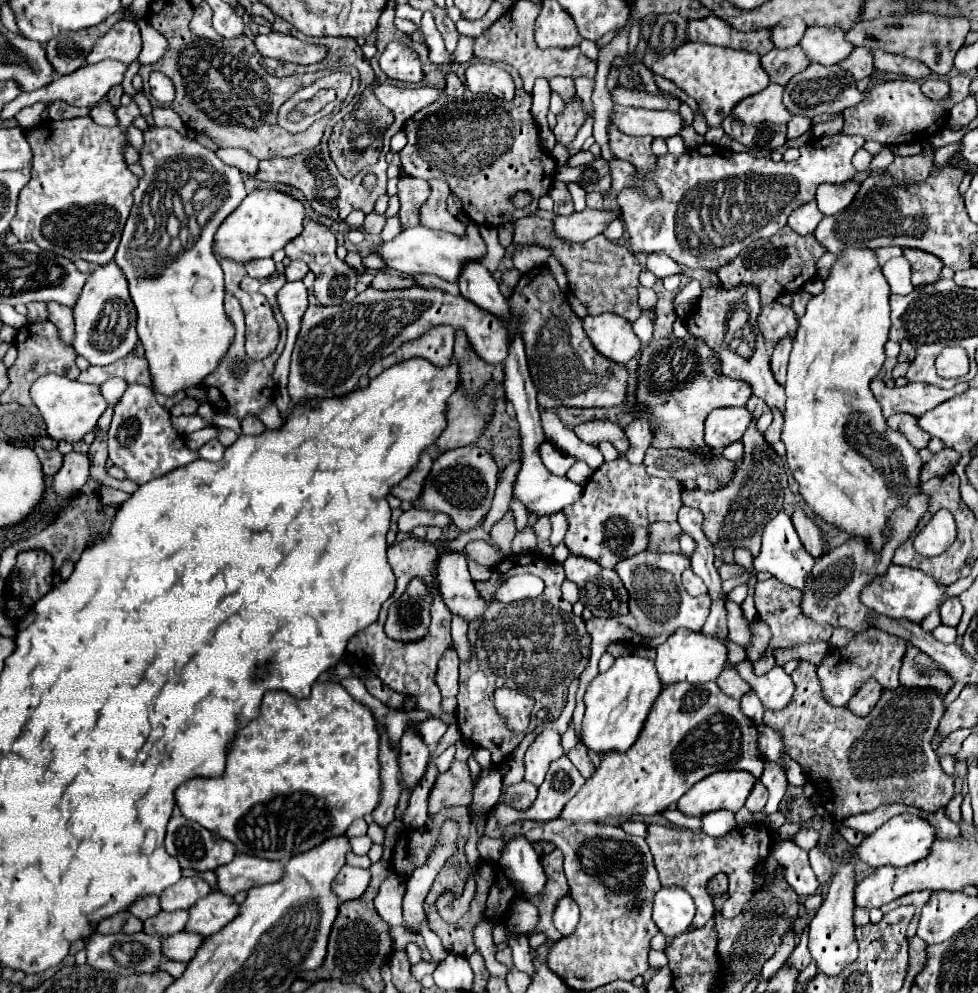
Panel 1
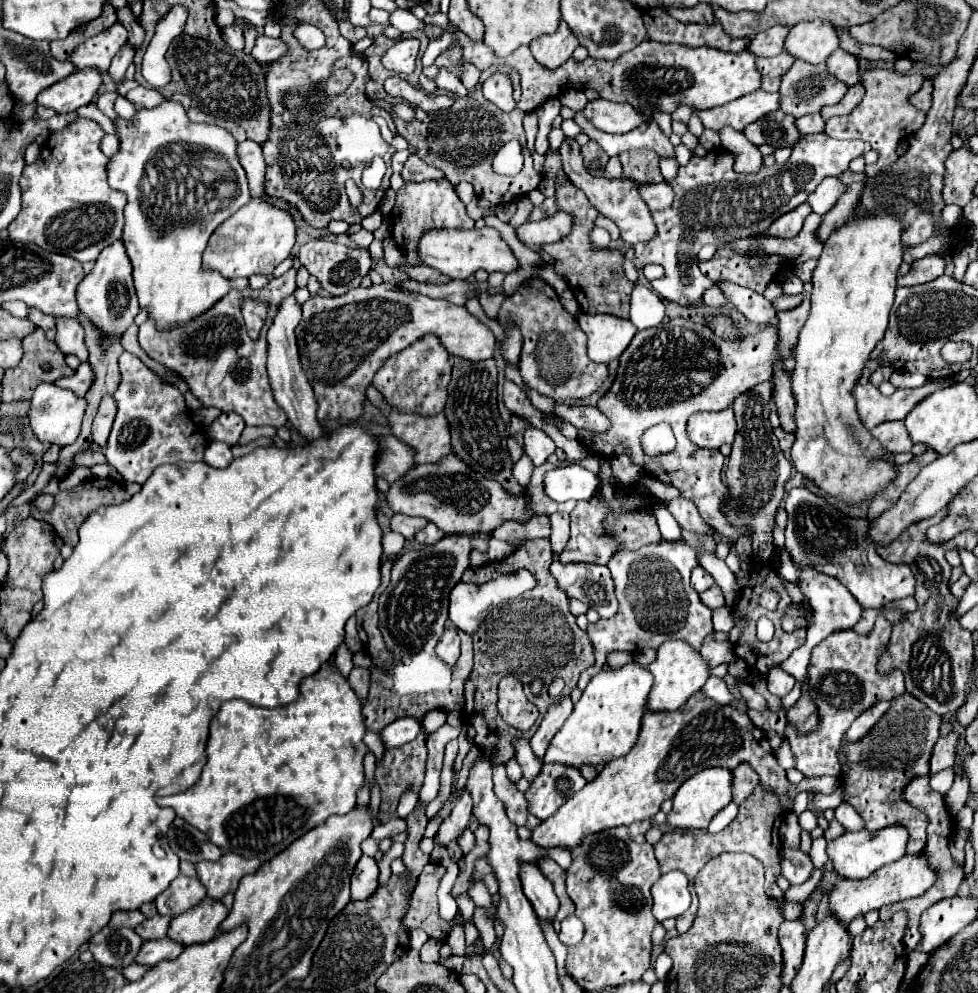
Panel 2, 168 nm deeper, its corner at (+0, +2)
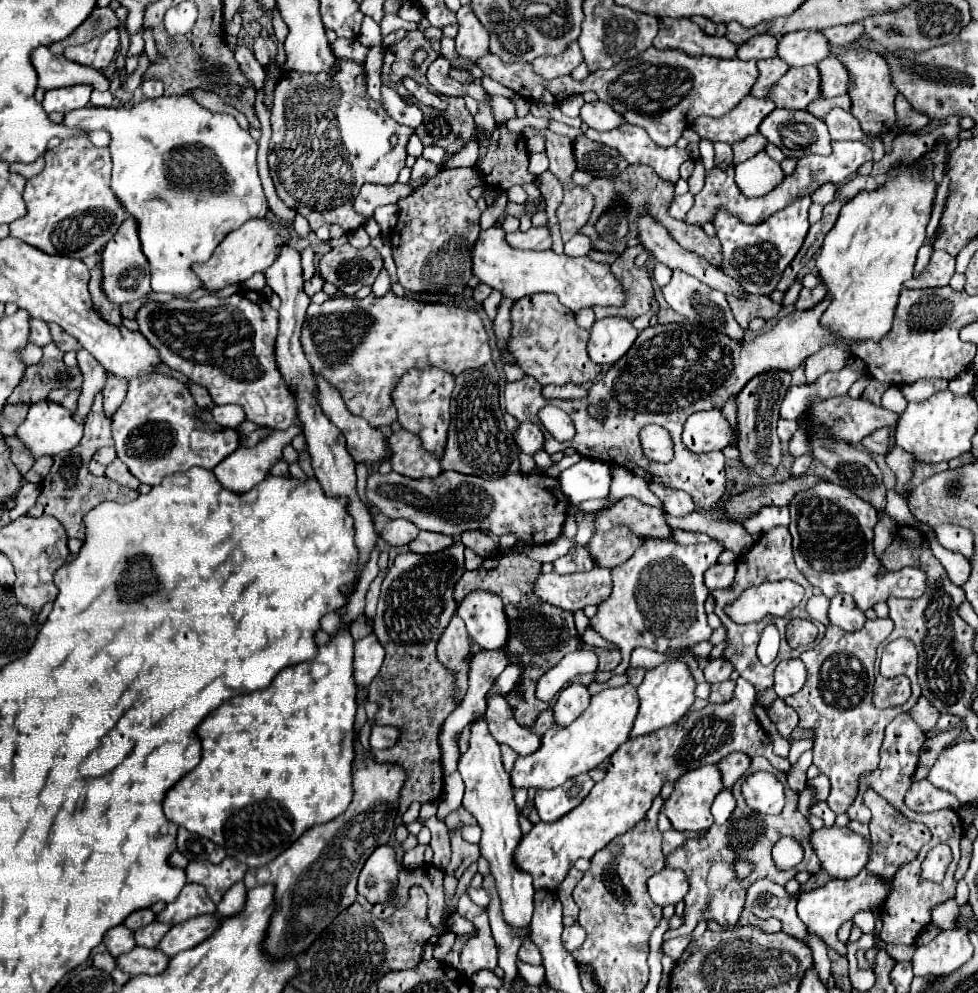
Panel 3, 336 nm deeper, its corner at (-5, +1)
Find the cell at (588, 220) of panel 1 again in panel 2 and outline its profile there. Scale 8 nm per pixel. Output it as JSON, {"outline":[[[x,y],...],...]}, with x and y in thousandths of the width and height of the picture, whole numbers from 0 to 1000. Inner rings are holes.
{"outline":[[[569,213],[566,218],[560,218],[550,224],[536,224],[532,230],[528,230],[528,238],[538,248],[556,248],[577,240],[583,230],[585,218],[581,218],[579,213]]]}

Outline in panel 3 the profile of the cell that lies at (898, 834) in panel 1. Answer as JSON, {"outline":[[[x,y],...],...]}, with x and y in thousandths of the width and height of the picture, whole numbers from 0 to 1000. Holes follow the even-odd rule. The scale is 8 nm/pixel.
{"outline":[[[842,833],[829,841],[831,855],[839,873],[854,885],[868,885],[880,879],[891,865],[891,845],[872,839],[866,833]]]}

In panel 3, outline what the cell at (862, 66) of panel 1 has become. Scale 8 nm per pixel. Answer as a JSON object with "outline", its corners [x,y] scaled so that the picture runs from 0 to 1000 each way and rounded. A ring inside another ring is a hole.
{"outline":[[[848,55],[835,67],[839,74],[839,98],[856,98],[856,96],[866,94],[868,74],[866,74],[864,65],[860,65],[860,61],[856,61],[856,57]]]}

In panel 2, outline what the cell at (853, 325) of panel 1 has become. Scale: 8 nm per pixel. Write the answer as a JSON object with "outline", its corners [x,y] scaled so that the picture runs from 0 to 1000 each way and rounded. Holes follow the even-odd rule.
{"outline":[[[910,211],[906,216],[890,216],[890,218],[881,218],[881,220],[875,220],[871,224],[865,224],[861,226],[859,230],[855,230],[849,240],[843,244],[843,252],[836,260],[836,268],[832,270],[830,274],[830,286],[832,286],[832,292],[830,292],[830,310],[828,310],[828,318],[824,322],[824,328],[818,332],[818,340],[816,340],[816,346],[814,346],[814,369],[812,369],[812,377],[810,377],[810,397],[814,401],[814,445],[808,453],[810,457],[810,469],[820,475],[822,479],[830,481],[838,491],[843,491],[847,497],[855,499],[857,504],[865,506],[865,508],[875,508],[875,506],[881,506],[885,502],[892,502],[896,499],[898,495],[902,495],[908,487],[908,483],[912,483],[916,479],[916,471],[910,467],[910,465],[904,465],[904,463],[898,463],[898,459],[902,457],[908,457],[904,455],[904,451],[900,451],[900,447],[896,447],[892,443],[892,437],[890,435],[883,435],[883,431],[879,431],[879,421],[877,421],[877,415],[875,415],[875,405],[871,403],[871,391],[875,389],[879,377],[881,377],[881,371],[885,367],[885,363],[890,361],[890,354],[896,350],[896,346],[900,344],[900,340],[904,340],[904,334],[906,334],[906,328],[908,328],[908,314],[914,306],[914,292],[916,292],[916,280],[918,280],[918,270],[922,266],[922,258],[924,258],[924,250],[922,250],[922,234],[924,234],[924,224]]]}

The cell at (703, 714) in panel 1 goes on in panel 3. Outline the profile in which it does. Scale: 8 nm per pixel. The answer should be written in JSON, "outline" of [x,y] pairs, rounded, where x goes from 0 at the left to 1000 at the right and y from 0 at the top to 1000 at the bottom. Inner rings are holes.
{"outline":[[[756,682],[756,692],[752,694],[752,700],[745,708],[725,708],[715,716],[702,718],[700,724],[690,730],[672,734],[672,738],[664,738],[664,742],[651,742],[637,748],[633,756],[623,764],[619,784],[608,789],[602,803],[598,803],[598,807],[594,807],[594,811],[586,815],[586,819],[580,819],[578,823],[574,823],[574,827],[567,829],[551,827],[539,841],[535,841],[527,857],[527,867],[535,877],[543,879],[547,895],[557,893],[561,897],[567,897],[592,863],[604,865],[606,859],[617,855],[625,845],[647,835],[660,823],[680,787],[690,789],[694,782],[698,782],[698,778],[704,778],[707,774],[733,770],[737,762],[760,756],[766,762],[780,760],[792,774],[807,778],[809,768],[801,762],[790,760],[790,748],[786,740],[778,738],[780,732],[774,730],[770,706],[772,694],[760,688],[760,684]]]}

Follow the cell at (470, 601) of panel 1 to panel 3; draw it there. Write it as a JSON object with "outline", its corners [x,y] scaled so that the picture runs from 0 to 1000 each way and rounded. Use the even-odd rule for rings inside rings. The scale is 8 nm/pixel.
{"outline":[[[490,593],[480,597],[467,611],[482,644],[494,654],[512,654],[518,648],[520,631],[508,597]]]}

